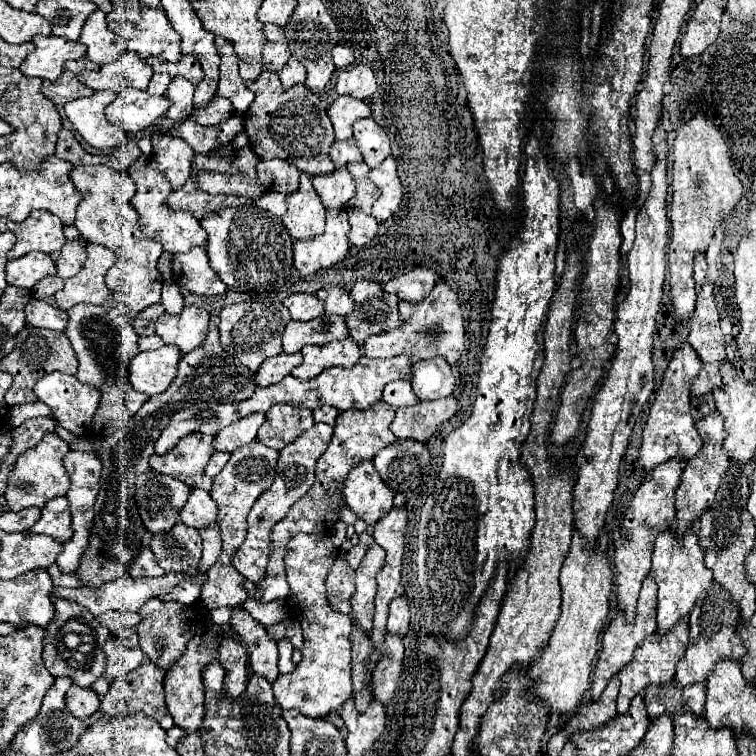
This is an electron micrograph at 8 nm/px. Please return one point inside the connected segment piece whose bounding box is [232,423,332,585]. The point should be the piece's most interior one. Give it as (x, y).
(295, 473)

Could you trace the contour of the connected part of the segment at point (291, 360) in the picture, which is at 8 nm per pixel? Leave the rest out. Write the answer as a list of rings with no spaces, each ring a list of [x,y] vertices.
[[[282,353],[282,355],[276,355],[276,357],[270,357],[266,359],[258,373],[256,373],[256,381],[258,385],[262,387],[268,387],[268,385],[274,385],[278,383],[282,377],[290,375],[290,371],[294,367],[298,367],[302,363],[302,353],[294,353],[294,355],[288,355],[288,353]]]

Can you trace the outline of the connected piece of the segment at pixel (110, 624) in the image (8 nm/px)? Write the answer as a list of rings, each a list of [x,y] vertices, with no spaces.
[[[112,611],[112,613],[102,613],[96,617],[104,627],[108,627],[112,633],[120,633],[124,629],[136,627],[142,617],[138,613],[128,613],[128,611]]]

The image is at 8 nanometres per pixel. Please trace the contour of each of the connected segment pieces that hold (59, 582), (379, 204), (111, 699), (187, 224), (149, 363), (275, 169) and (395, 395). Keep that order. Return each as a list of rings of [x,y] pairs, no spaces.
[[[52,565],[52,567],[48,569],[48,573],[50,573],[50,577],[52,577],[52,581],[54,581],[56,587],[80,587],[80,585],[82,585],[80,575],[74,575],[74,573],[62,575],[62,573],[58,573],[58,571],[60,571],[58,565]]]
[[[390,155],[390,159],[384,159],[380,163],[380,167],[370,169],[368,177],[382,193],[372,207],[372,215],[384,223],[398,213],[404,201],[404,187],[398,175],[398,161]]]
[[[146,661],[142,667],[134,669],[126,677],[120,677],[116,681],[110,681],[108,693],[102,697],[102,711],[106,715],[126,715],[126,713],[136,713],[142,711],[150,717],[154,717],[162,729],[170,729],[174,725],[172,715],[166,709],[166,697],[164,697],[164,671],[156,667],[154,663]]]
[[[140,155],[136,163],[128,169],[130,179],[136,185],[136,195],[132,199],[132,205],[136,207],[140,215],[140,225],[144,235],[156,239],[162,243],[164,251],[168,253],[184,253],[192,247],[204,247],[206,245],[206,231],[200,227],[198,219],[190,211],[174,211],[166,205],[166,199],[172,195],[170,183],[166,183],[164,175],[158,171],[154,163],[154,155]]]
[[[164,345],[156,351],[138,353],[130,361],[130,383],[136,391],[152,397],[174,381],[180,361],[180,351],[174,345]]]
[[[260,159],[256,165],[256,175],[260,183],[270,189],[270,191],[280,191],[280,193],[294,193],[298,191],[298,177],[300,171],[282,159]]]
[[[392,381],[384,388],[382,400],[396,408],[401,406],[413,406],[419,402],[412,390],[410,382]]]

